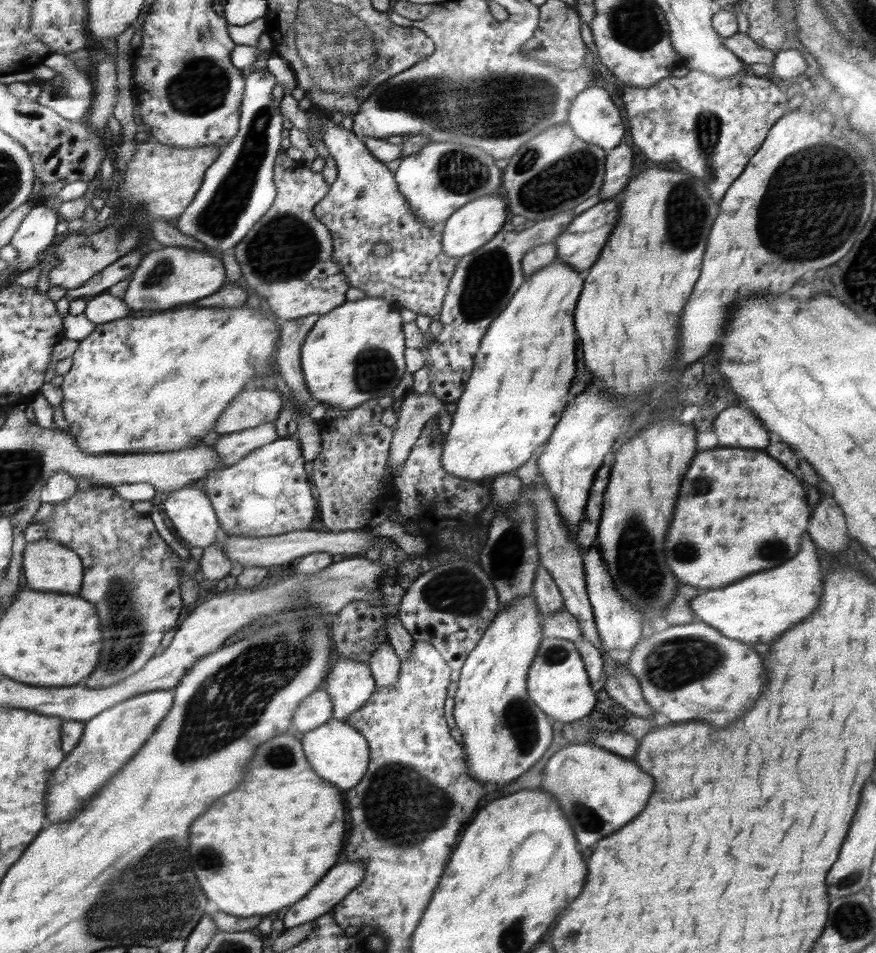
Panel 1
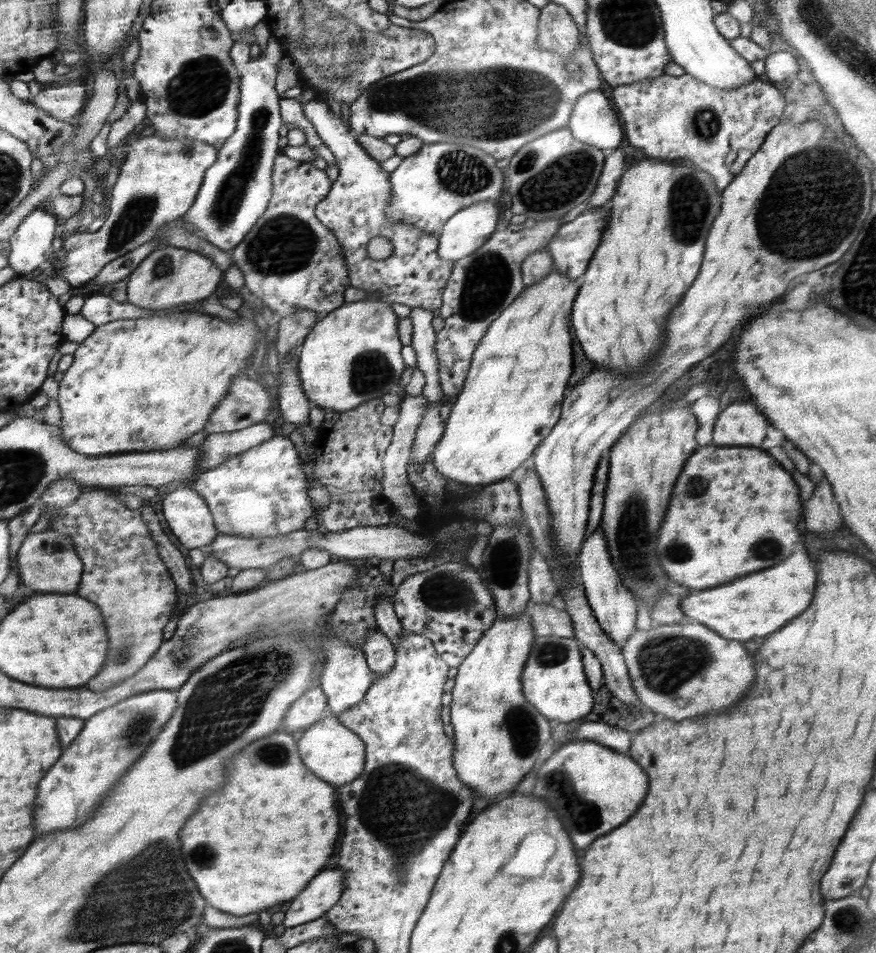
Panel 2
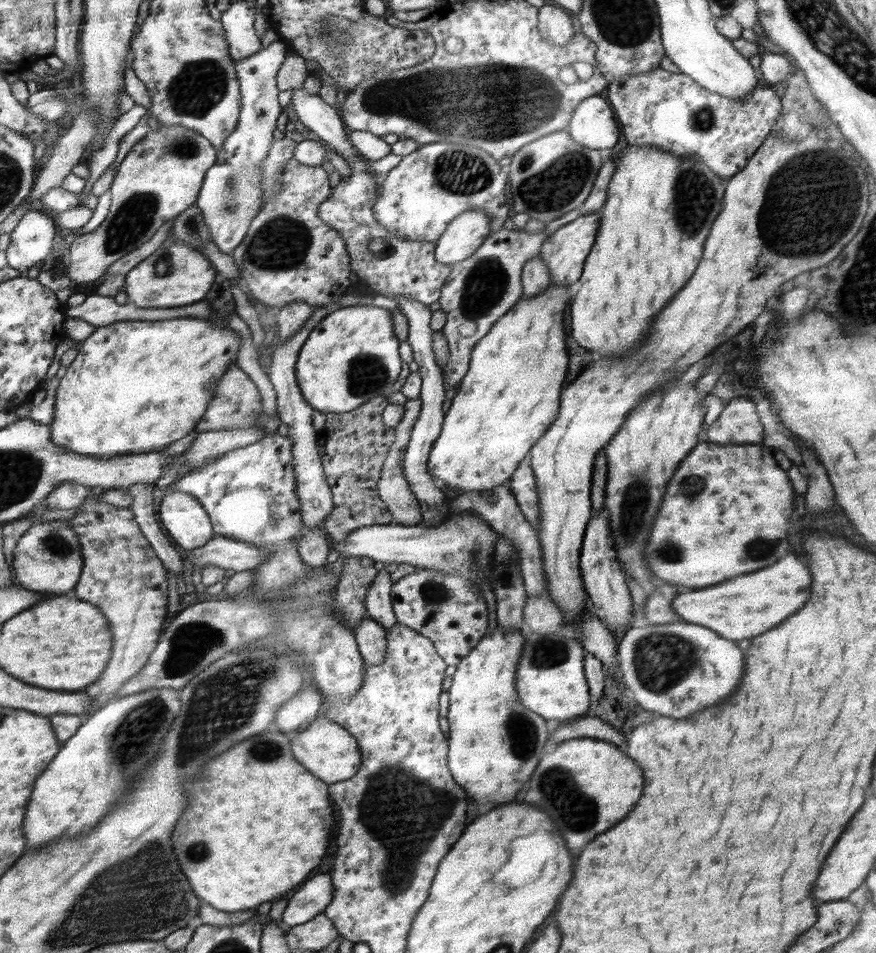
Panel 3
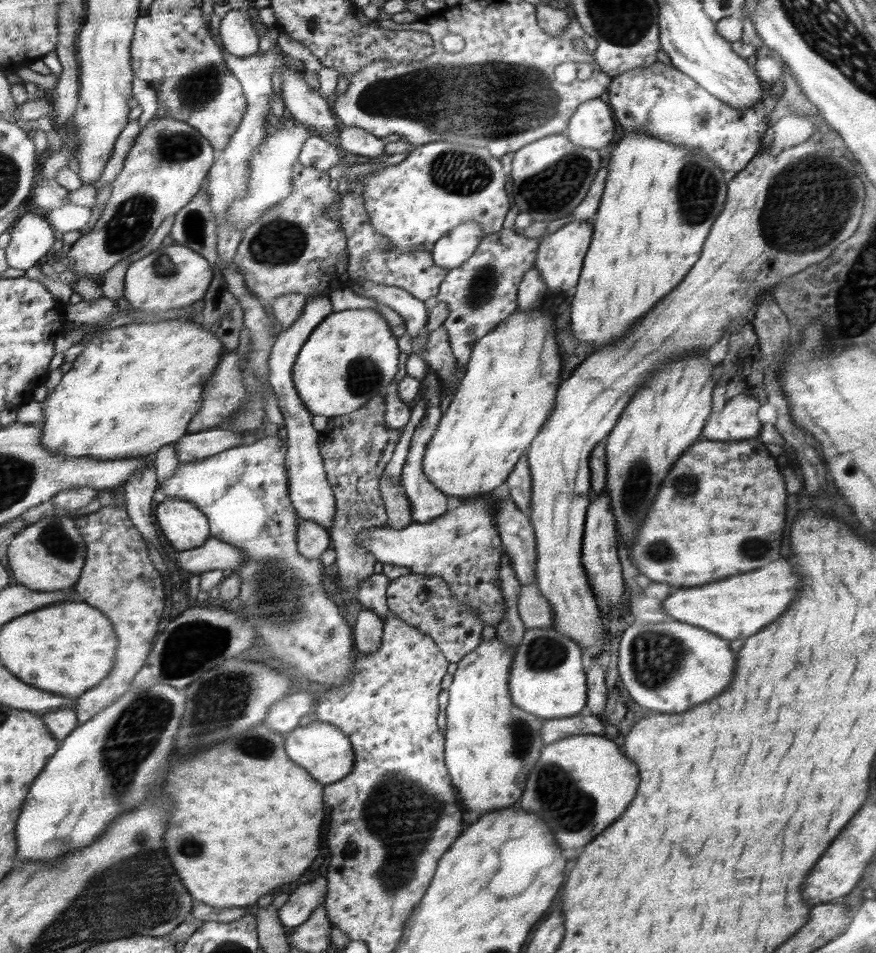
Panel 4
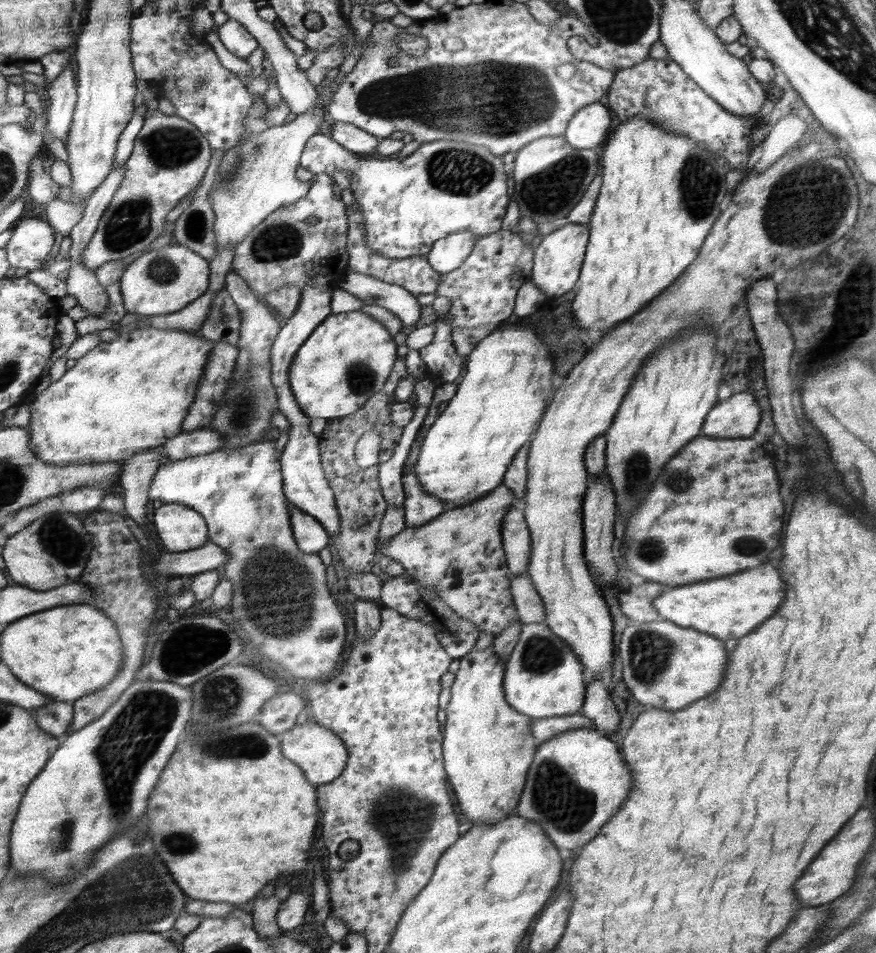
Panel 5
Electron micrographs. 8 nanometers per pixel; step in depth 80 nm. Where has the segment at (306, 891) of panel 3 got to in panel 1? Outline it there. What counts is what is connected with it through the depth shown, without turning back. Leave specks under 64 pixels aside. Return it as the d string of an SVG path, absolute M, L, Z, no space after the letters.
M362 861L342 862L330 868L330 872L306 894L300 902L292 904L282 922L285 929L312 922L315 918L333 910L350 894L364 878L365 864Z

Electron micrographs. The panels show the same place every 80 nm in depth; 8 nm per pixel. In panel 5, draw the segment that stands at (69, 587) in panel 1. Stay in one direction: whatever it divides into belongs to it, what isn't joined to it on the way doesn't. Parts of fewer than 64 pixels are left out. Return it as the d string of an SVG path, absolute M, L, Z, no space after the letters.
M59 510L46 513L24 530L10 536L3 556L8 575L18 584L49 591L78 580L89 562L92 550L92 536L85 530L84 522L75 517L75 513Z

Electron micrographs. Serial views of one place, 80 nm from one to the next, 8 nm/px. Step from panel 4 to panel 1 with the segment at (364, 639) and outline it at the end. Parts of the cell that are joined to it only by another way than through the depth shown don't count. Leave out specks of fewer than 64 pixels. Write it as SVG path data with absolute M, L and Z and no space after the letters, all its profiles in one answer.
M383 642L381 646L373 652L369 667L373 668L374 676L377 677L378 686L393 686L399 679L401 672L401 658L397 652L389 645Z

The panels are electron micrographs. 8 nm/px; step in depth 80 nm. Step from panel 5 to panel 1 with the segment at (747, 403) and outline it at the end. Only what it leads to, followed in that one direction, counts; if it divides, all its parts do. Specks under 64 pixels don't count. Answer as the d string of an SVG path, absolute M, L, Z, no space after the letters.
M734 406L720 412L714 421L714 432L720 446L765 450L768 446L768 432L762 426L748 408Z

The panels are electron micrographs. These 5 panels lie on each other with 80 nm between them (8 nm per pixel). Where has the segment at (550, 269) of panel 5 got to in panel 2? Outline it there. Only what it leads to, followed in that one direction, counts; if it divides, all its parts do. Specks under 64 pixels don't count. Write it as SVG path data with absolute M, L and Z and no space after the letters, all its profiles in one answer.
M602 205L586 209L574 220L561 225L560 230L553 239L547 244L546 248L554 261L554 270L569 276L571 279L578 279L585 274L592 262L593 255L601 244L601 236L606 230L606 224L609 224L610 206Z

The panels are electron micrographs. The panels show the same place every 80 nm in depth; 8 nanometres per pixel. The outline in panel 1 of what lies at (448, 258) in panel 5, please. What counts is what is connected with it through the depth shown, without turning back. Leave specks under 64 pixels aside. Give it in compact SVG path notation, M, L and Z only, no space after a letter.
M499 194L484 195L465 204L460 210L454 211L444 224L444 230L441 232L443 251L454 258L472 254L478 248L484 247L502 230L506 216L506 203Z

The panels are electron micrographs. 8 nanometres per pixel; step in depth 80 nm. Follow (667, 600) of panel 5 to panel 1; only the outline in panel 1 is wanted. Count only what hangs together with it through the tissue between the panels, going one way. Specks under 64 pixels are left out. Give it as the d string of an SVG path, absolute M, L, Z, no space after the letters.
M806 536L806 548L802 548L802 552L794 556L794 560L788 560L774 570L760 572L758 576L740 580L738 584L730 584L730 588L720 588L700 594L690 601L690 608L697 620L714 624L714 628L722 628L722 632L726 632L727 637L750 644L774 642L782 632L790 630L792 626L798 624L798 620L807 618L818 608L818 602L823 596L822 584L824 584L824 572L820 568L814 544Z

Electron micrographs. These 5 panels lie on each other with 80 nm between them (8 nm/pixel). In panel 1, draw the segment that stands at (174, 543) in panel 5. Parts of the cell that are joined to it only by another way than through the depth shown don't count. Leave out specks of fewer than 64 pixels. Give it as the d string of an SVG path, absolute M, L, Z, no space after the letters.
M184 487L169 493L163 514L172 520L180 540L201 548L216 542L218 516L210 496L203 490Z

